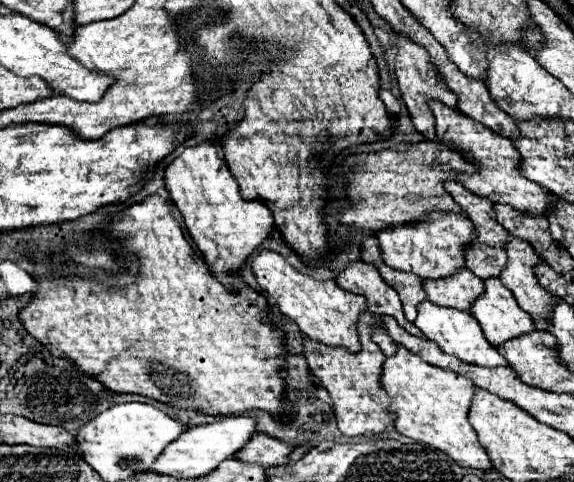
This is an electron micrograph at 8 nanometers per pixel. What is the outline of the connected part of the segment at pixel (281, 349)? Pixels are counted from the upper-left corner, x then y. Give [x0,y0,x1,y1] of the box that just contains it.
[20,195,294,421]

